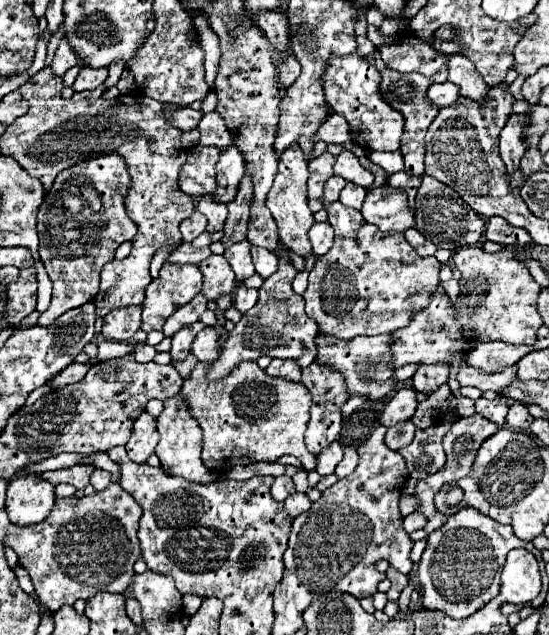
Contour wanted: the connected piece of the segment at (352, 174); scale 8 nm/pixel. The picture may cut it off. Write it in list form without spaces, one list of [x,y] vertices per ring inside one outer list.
[[[343,151],[339,157],[337,157],[337,163],[335,163],[335,175],[343,177],[345,181],[349,183],[355,183],[355,185],[361,185],[361,187],[369,187],[373,183],[373,175],[361,167],[359,159],[349,153],[349,151]]]

